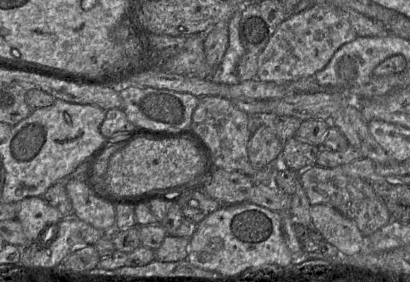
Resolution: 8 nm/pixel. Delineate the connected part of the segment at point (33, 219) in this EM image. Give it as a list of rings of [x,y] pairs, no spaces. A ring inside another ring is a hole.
[[[28,197],[20,201],[17,219],[22,224],[28,242],[38,242],[48,226],[56,226],[62,220],[62,214],[43,197]]]

